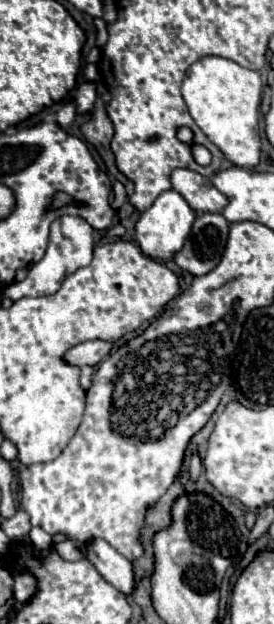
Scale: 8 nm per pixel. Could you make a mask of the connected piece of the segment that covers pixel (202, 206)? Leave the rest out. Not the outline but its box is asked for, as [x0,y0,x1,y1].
[172,168,226,212]

